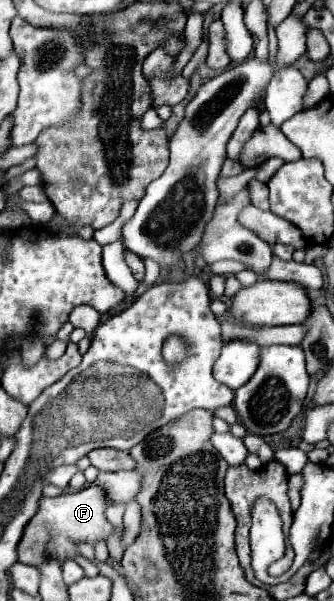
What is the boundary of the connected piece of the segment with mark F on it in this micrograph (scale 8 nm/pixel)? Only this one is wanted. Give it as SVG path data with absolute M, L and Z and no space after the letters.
M87 486L79 492L67 492L57 498L41 496L37 514L29 520L27 528L23 530L23 536L17 548L19 562L29 566L39 566L47 558L57 558L65 562L77 554L79 542L95 544L99 538L107 540L113 528L105 520L105 508L107 508L105 494L97 486Z

